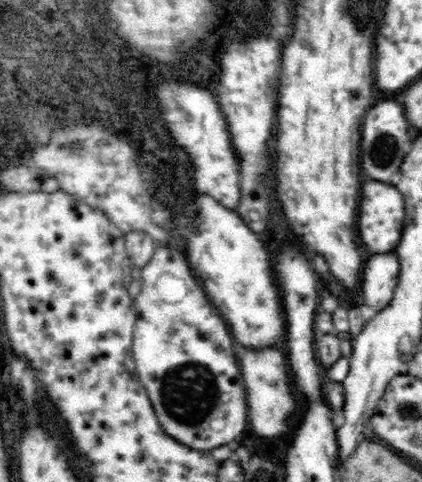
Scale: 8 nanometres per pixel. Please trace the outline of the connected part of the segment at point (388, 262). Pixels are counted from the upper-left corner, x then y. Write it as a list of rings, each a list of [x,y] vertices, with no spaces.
[[[394,250],[370,255],[361,279],[364,309],[368,316],[390,304],[399,283],[399,272],[399,257]]]

